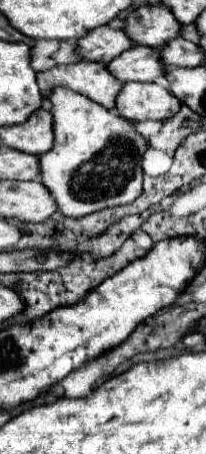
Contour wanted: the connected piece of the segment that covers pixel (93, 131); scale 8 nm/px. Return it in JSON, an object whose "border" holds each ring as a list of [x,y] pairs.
{"border":[[[64,87],[54,89],[50,103],[54,117],[54,147],[48,153],[40,155],[40,181],[42,185],[46,185],[46,189],[50,189],[50,195],[58,205],[58,213],[70,219],[78,219],[94,211],[132,203],[142,193],[140,161],[144,151],[148,149],[144,137],[134,131],[134,123]]]}

